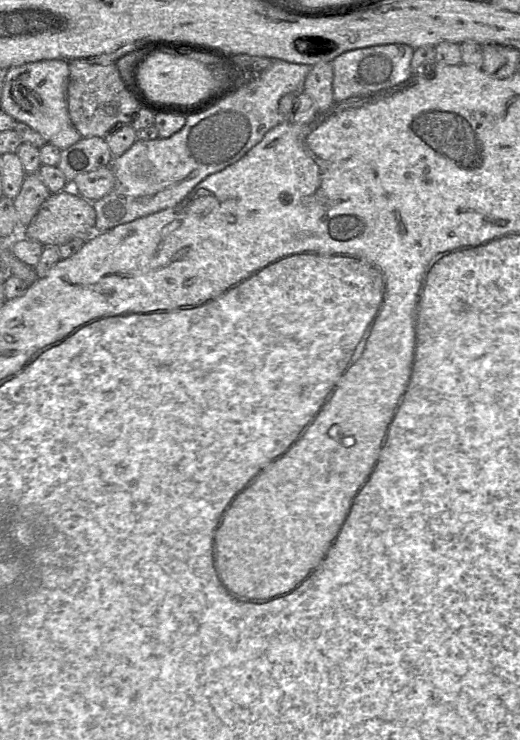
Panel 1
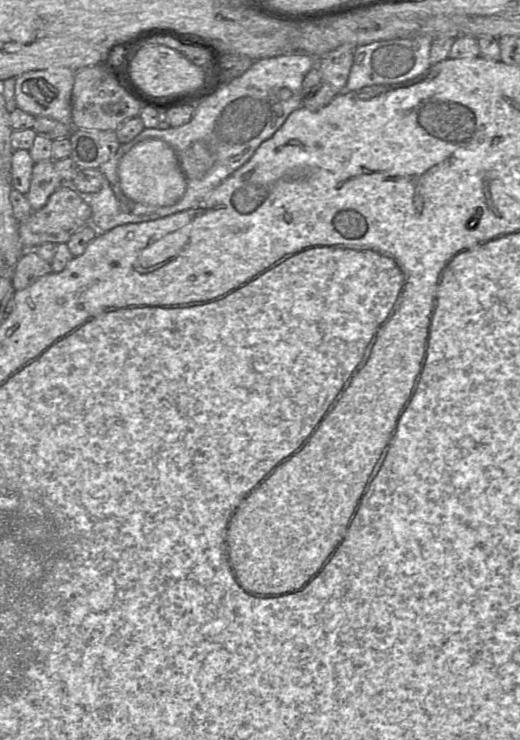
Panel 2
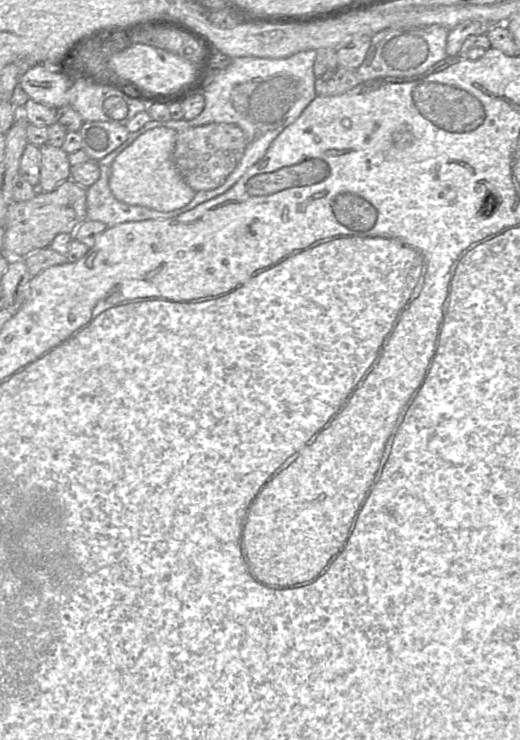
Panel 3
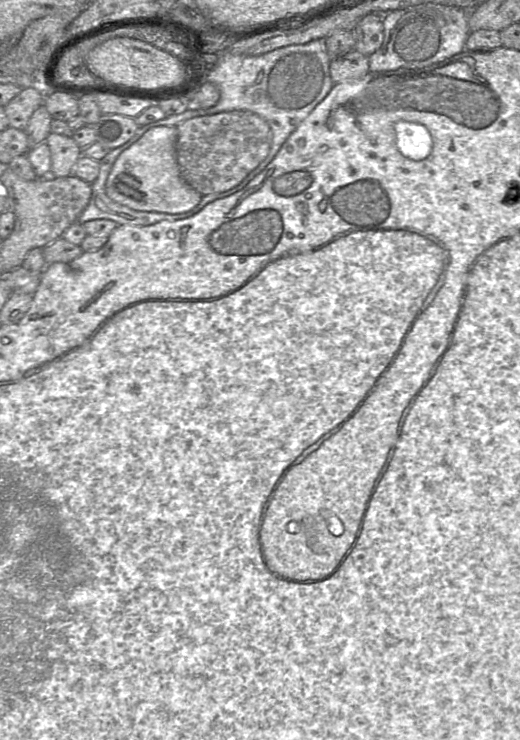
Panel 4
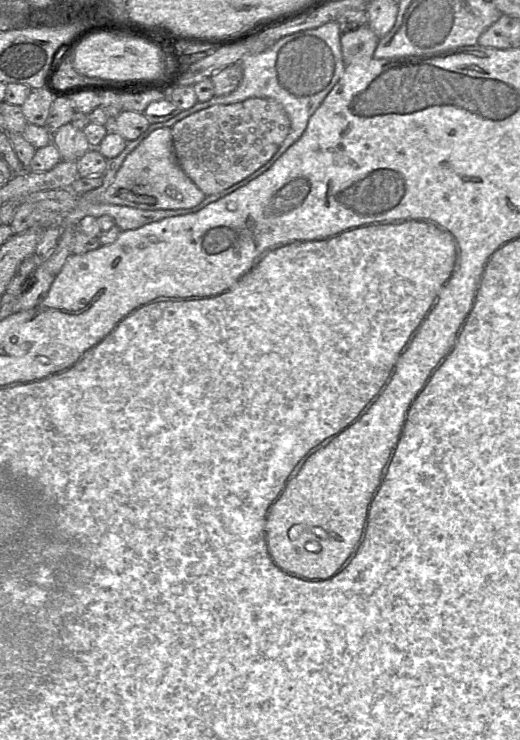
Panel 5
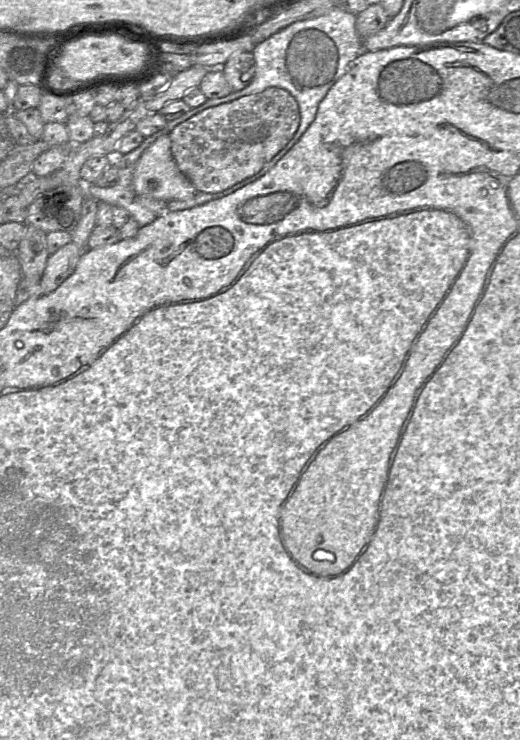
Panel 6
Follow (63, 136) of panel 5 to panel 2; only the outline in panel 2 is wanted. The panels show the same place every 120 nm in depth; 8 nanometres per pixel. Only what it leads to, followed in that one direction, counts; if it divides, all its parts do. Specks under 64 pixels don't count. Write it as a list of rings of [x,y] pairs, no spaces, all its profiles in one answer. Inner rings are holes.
[[[53,159],[35,163],[29,191],[26,197],[32,211],[42,208],[49,197],[62,185],[62,180],[54,168]]]

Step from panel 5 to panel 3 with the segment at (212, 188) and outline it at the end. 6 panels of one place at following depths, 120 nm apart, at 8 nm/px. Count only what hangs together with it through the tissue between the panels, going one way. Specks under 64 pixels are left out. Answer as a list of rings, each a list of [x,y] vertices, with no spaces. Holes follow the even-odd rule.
[[[211,123],[177,132],[174,162],[184,181],[195,191],[209,191],[221,186],[244,155],[247,139],[233,124]]]

